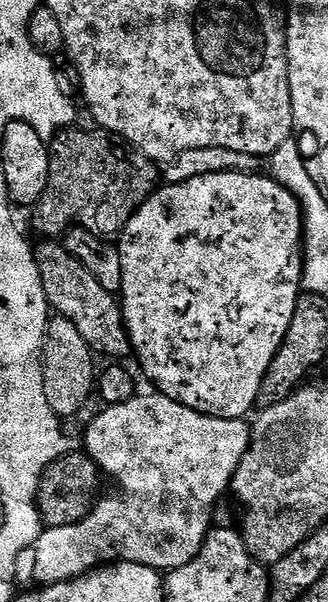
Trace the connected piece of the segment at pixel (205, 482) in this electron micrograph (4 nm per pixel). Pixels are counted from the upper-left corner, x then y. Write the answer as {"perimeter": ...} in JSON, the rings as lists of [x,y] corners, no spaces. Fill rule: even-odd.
{"perimeter":[[[158,391],[152,392],[152,394],[152,397],[134,395],[127,402],[123,402],[120,405],[108,405],[103,409],[104,413],[99,413],[92,419],[91,426],[87,429],[85,452],[106,476],[108,473],[119,484],[119,489],[123,493],[117,494],[116,497],[107,497],[104,501],[103,498],[96,500],[95,508],[92,509],[90,515],[85,519],[81,519],[75,525],[61,527],[60,529],[44,528],[43,534],[40,535],[33,546],[33,554],[35,553],[35,577],[39,580],[36,582],[40,586],[56,585],[62,581],[71,581],[74,577],[80,577],[82,573],[90,573],[92,569],[98,569],[108,563],[117,561],[141,563],[145,567],[153,567],[160,571],[180,569],[185,567],[185,563],[189,563],[197,556],[205,543],[208,533],[213,528],[213,522],[211,522],[211,517],[207,512],[218,503],[219,496],[223,492],[226,494],[230,490],[231,478],[234,477],[237,467],[251,442],[251,425],[243,419],[234,421],[233,419],[221,419],[220,417],[210,417],[204,413],[198,413],[173,399],[163,396]]]}

